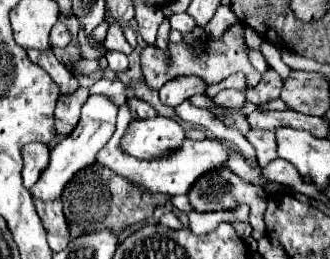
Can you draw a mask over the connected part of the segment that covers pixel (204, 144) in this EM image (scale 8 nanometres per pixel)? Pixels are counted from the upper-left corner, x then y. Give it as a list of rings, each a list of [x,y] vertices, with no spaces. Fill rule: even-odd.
[[[125,103],[118,110],[115,133],[107,141],[107,145],[99,151],[97,163],[109,167],[111,171],[115,171],[121,177],[127,177],[127,179],[135,181],[143,191],[153,191],[153,193],[159,191],[159,193],[167,193],[171,197],[173,195],[183,195],[183,193],[189,193],[189,189],[193,187],[193,183],[201,175],[217,171],[221,167],[227,167],[227,159],[229,159],[231,149],[225,143],[217,141],[217,139],[205,139],[205,141],[185,139],[183,149],[179,149],[179,153],[175,153],[175,157],[167,157],[167,161],[139,161],[139,159],[123,153],[123,149],[121,149],[121,137],[123,137],[123,133],[126,132],[132,120],[133,117],[129,111],[128,104]]]

